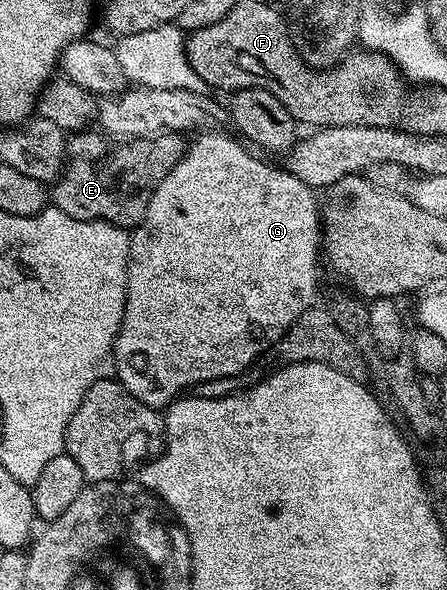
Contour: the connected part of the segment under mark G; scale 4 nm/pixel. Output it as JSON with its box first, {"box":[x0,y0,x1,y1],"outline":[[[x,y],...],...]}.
{"box":[114,131,322,411],"outline":[[[216,131],[201,132],[197,136],[201,137],[193,145],[191,142],[185,148],[184,156],[178,159],[178,163],[166,175],[166,179],[158,183],[158,187],[148,200],[146,215],[140,224],[131,230],[128,242],[128,290],[124,304],[124,318],[114,343],[116,360],[114,377],[126,387],[126,391],[130,391],[130,395],[134,395],[142,403],[157,411],[171,405],[185,391],[195,390],[197,385],[210,379],[241,376],[245,372],[243,369],[259,353],[264,353],[267,349],[269,352],[292,323],[306,310],[313,308],[315,301],[312,300],[316,297],[316,253],[318,257],[318,242],[322,237],[322,217],[318,212],[318,197],[312,186],[302,183],[302,179],[288,172],[287,168],[275,169],[274,166],[259,161],[255,157],[257,154],[235,136],[232,138],[224,133],[212,132]]]}

